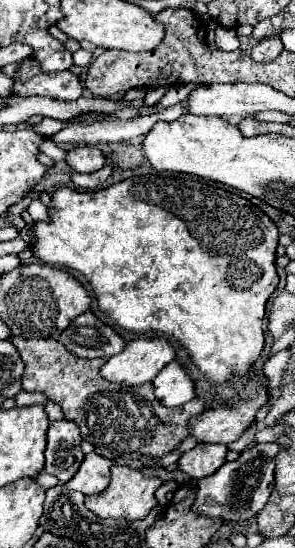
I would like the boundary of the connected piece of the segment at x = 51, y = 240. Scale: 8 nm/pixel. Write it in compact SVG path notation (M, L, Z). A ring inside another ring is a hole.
M160 172L160 174L150 174L150 176L136 176L136 178L128 178L122 180L106 190L98 190L98 192L76 192L72 188L60 188L52 194L52 202L48 206L48 214L52 218L52 224L42 224L36 222L34 224L34 234L38 236L38 244L34 244L34 254L50 266L66 266L66 268L74 268L80 274L84 274L84 278L90 282L96 300L98 300L98 308L108 314L120 328L128 330L128 332L136 332L136 334L144 334L144 332L154 332L160 336L170 336L174 338L190 356L192 364L198 368L198 372L212 384L224 384L236 376L244 376L248 374L248 370L252 368L252 364L258 360L262 348L264 348L264 330L262 330L262 320L266 314L266 302L270 298L270 294L276 290L278 284L278 274L276 274L276 266L274 266L274 258L276 258L276 246L278 246L278 226L258 208L254 206L250 200L232 194L228 190L222 188L212 188L208 184L200 184L198 188L194 184L188 184L174 174L168 172ZM192 192L198 192L198 198L192 198Z

